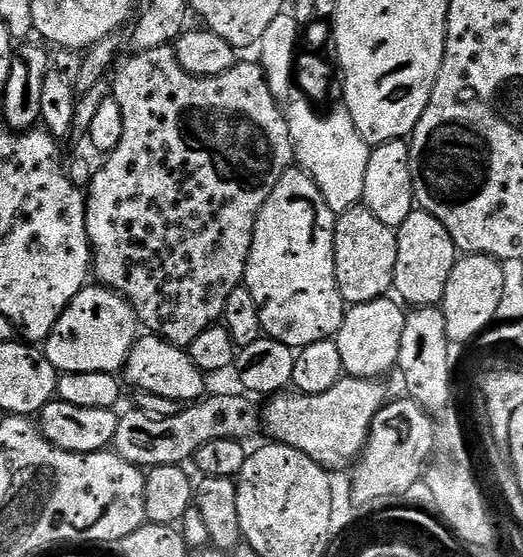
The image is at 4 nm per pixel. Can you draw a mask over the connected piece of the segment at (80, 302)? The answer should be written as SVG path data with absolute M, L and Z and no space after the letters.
M95 283L83 288L59 316L46 339L45 352L60 374L85 371L118 374L140 336L141 322L134 307L121 294Z

